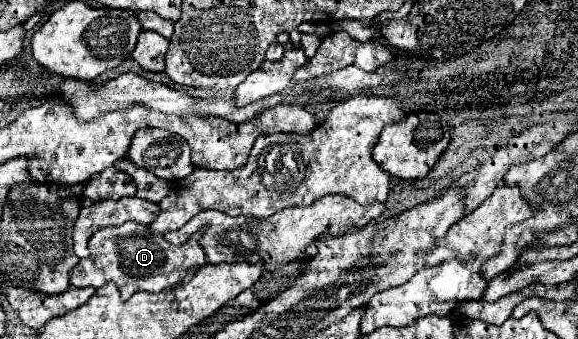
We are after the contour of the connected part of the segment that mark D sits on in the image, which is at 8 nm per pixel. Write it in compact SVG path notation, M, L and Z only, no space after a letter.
M137 222L101 228L87 242L91 256L79 260L79 264L71 270L71 284L75 288L99 288L105 282L115 282L121 298L129 298L133 292L161 292L173 288L177 282L181 282L181 278L185 278L189 268L203 266L207 262L199 244L201 234L205 234L205 226L191 234L185 244L175 246L159 234L151 234L147 226Z

